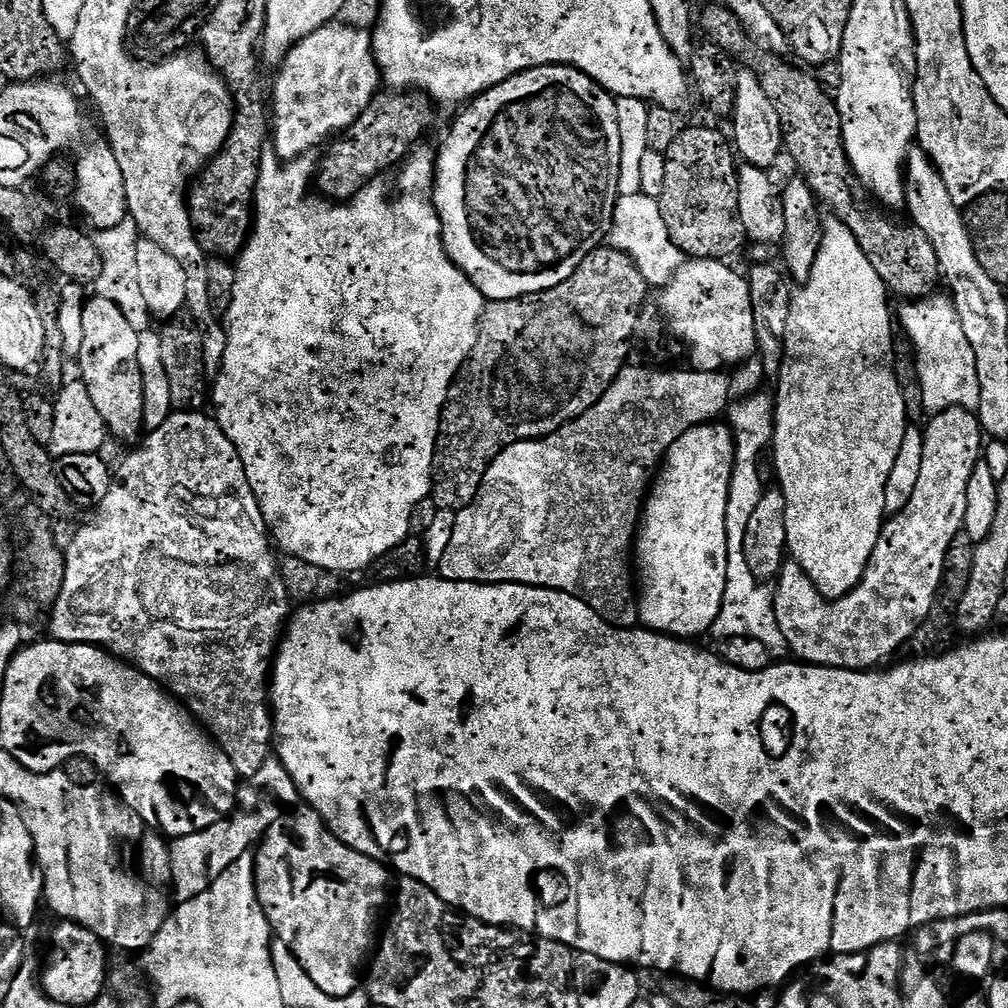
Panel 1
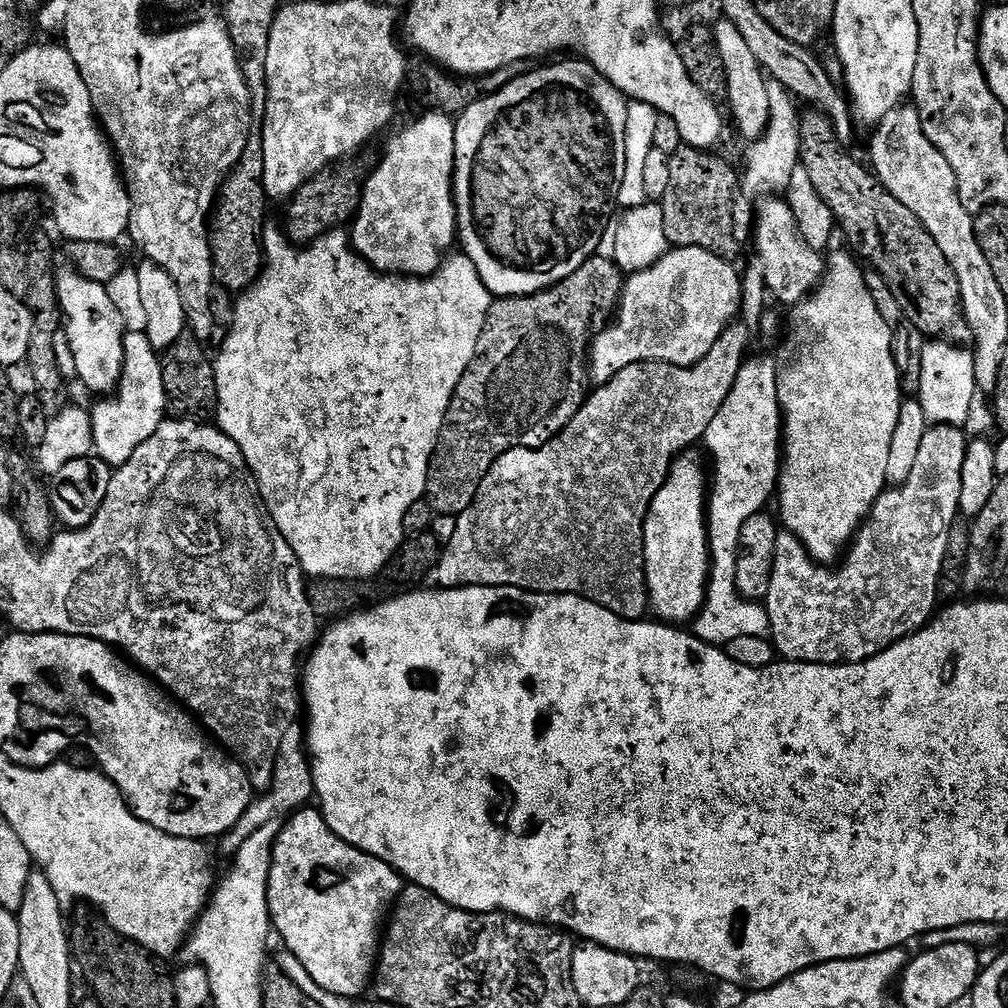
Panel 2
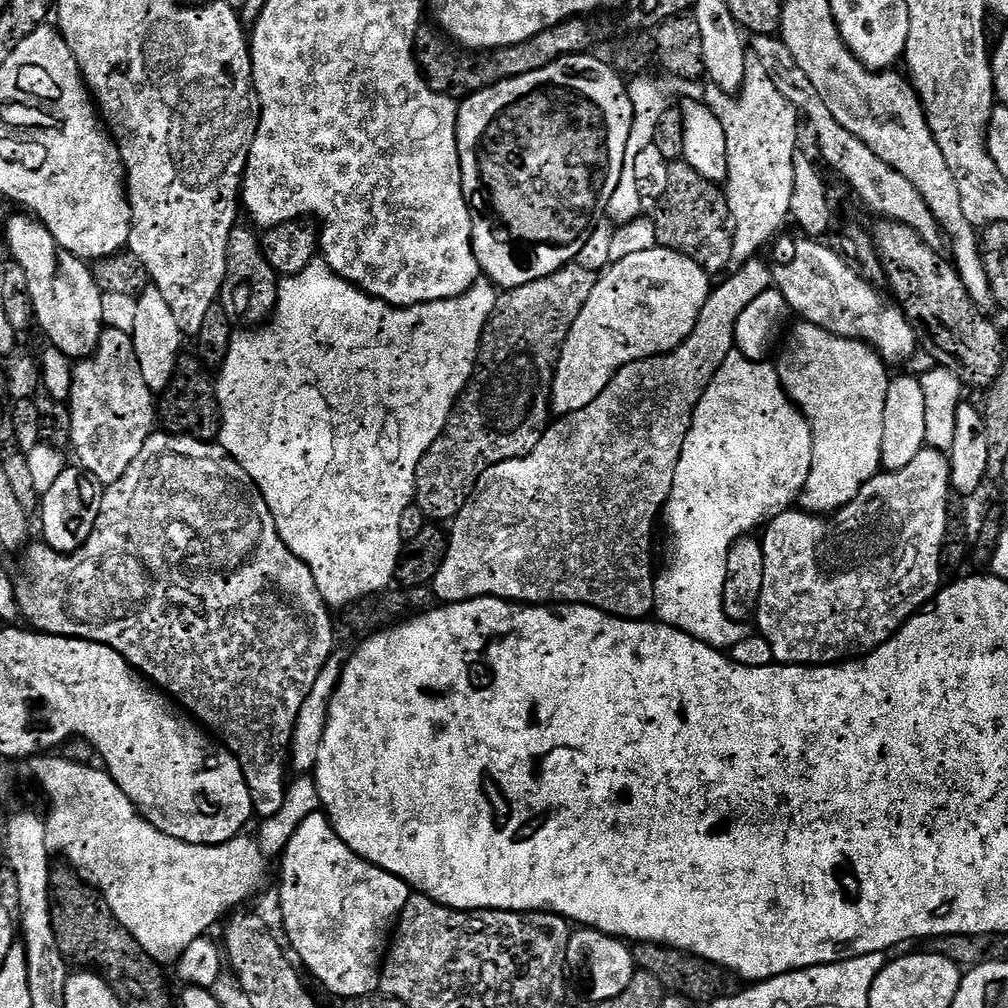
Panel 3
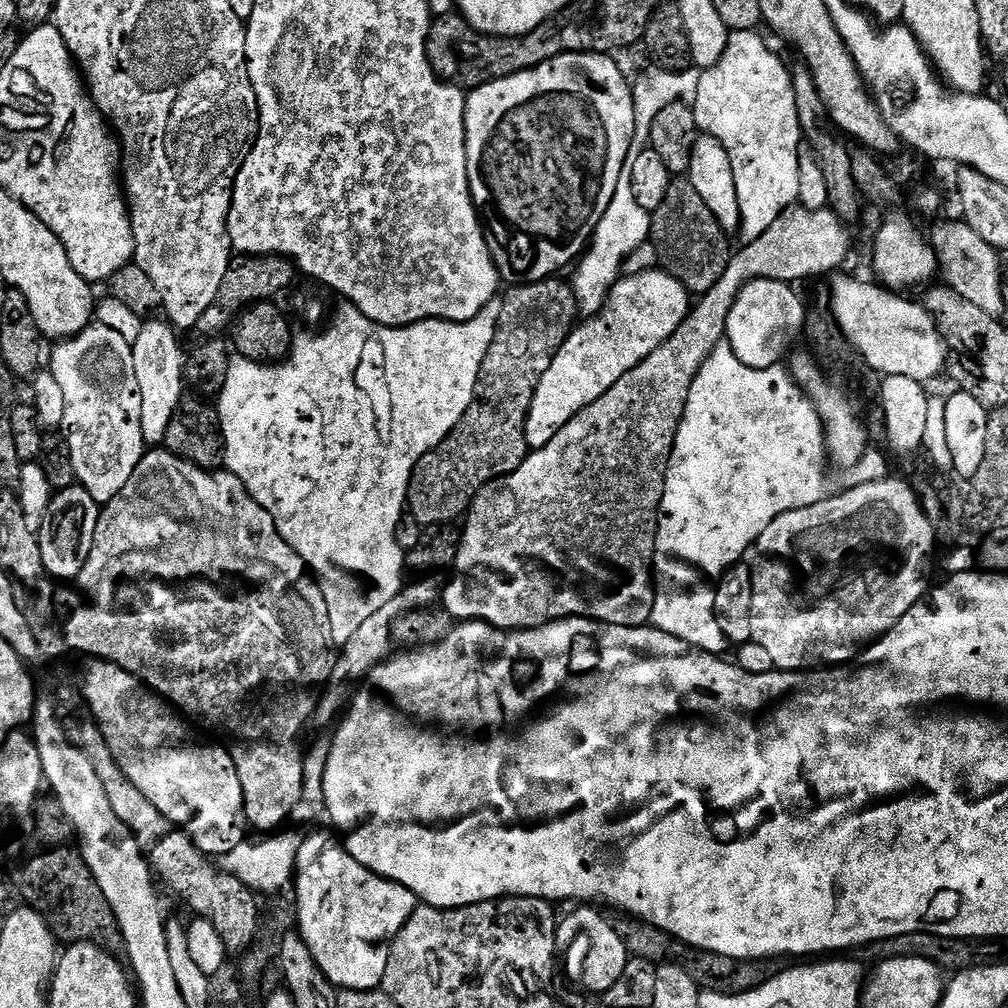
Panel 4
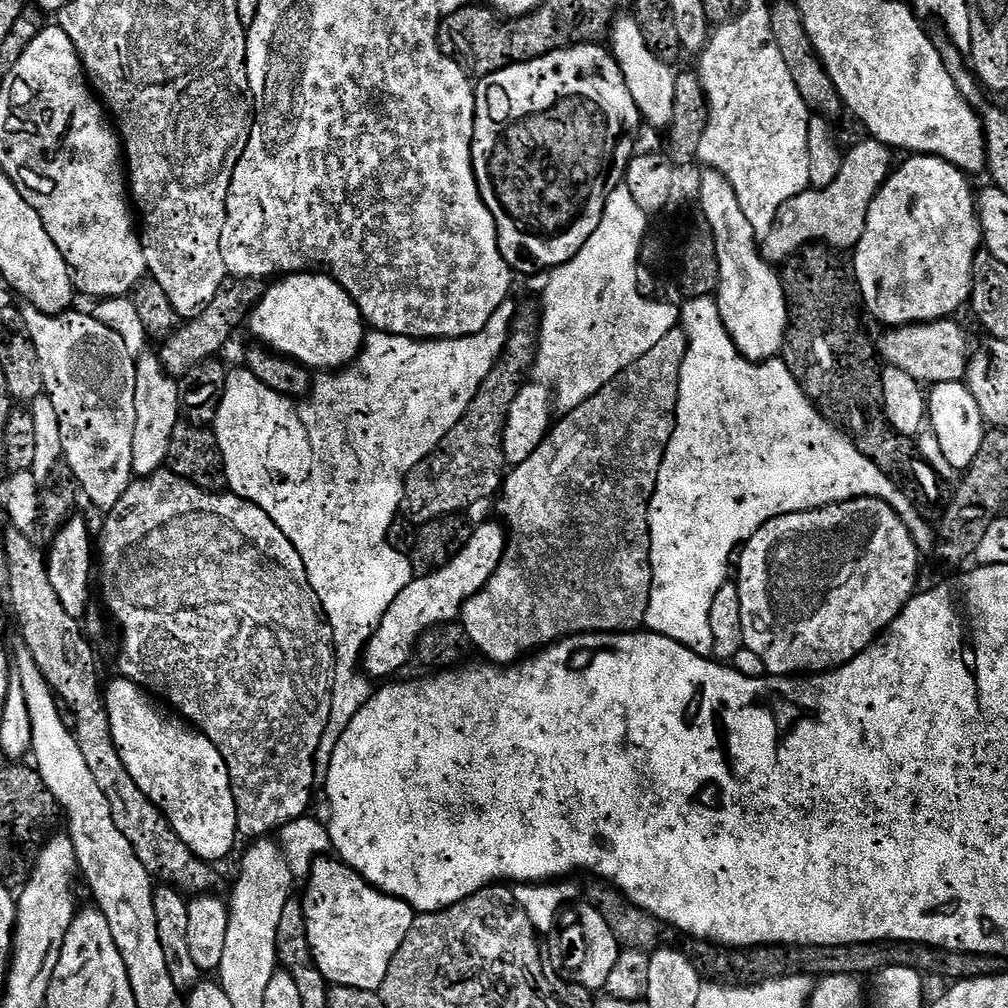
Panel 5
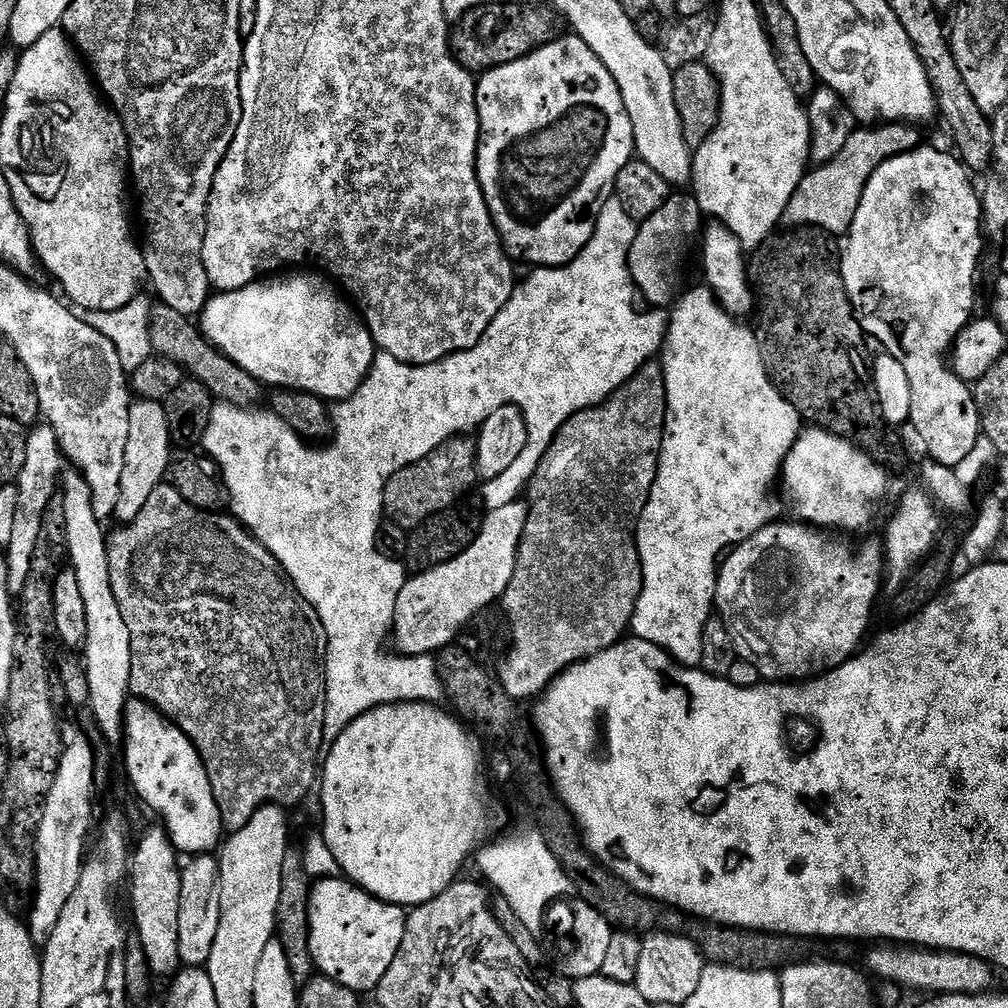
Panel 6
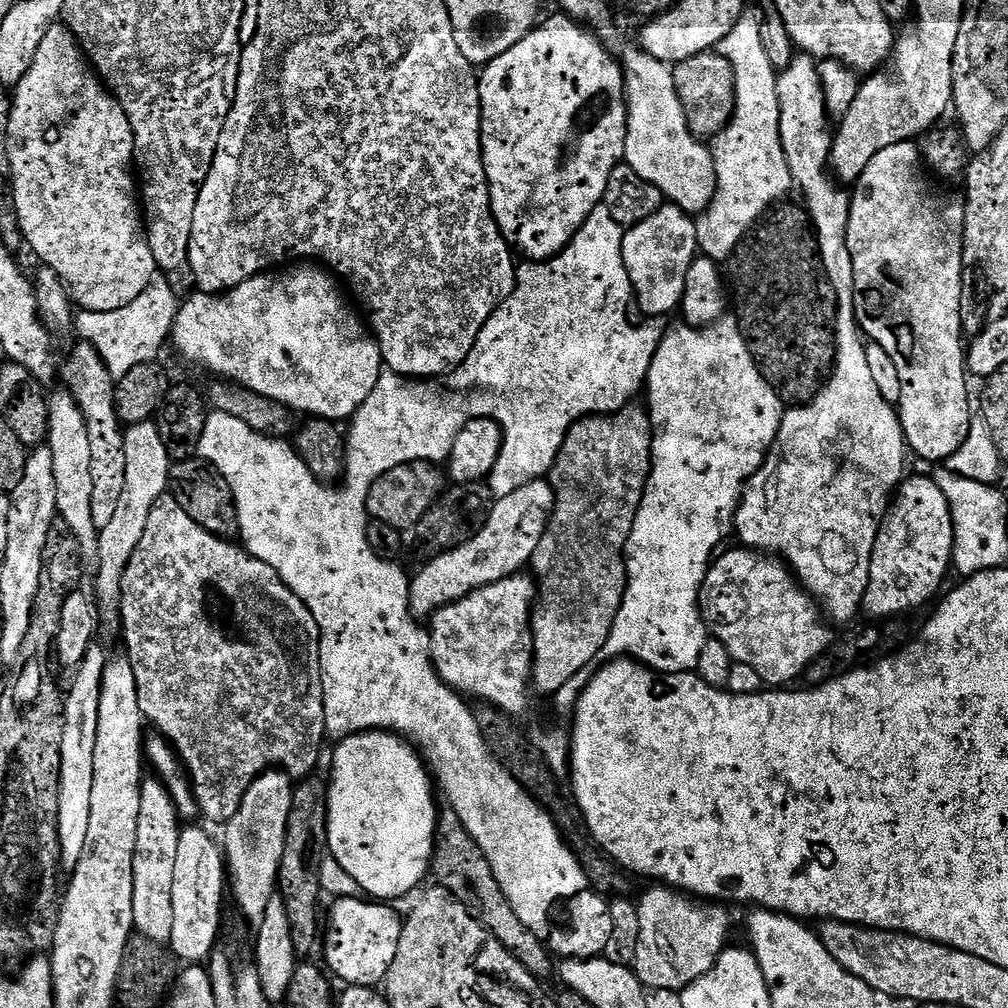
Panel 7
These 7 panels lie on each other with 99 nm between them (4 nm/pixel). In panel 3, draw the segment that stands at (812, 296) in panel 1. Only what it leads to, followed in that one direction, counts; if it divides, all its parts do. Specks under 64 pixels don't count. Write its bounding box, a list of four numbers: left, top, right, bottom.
[774,322,890,514]

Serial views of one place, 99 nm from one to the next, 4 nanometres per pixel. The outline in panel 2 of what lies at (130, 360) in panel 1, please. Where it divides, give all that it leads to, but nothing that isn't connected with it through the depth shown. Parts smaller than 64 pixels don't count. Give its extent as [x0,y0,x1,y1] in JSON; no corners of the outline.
[56,266,126,393]

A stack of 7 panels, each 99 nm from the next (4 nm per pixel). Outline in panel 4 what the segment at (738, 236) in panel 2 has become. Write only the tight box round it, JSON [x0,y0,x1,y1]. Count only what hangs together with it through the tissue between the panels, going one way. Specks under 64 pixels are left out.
[651,178,733,294]

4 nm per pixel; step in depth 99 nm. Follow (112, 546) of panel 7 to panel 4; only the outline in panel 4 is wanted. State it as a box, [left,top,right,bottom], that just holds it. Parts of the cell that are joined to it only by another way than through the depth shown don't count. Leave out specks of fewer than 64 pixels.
[132,319,186,446]

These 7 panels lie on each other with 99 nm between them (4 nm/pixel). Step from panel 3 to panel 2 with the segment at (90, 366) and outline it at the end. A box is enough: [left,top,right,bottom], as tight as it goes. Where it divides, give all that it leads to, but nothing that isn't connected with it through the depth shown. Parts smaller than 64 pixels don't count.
[91,332,169,469]

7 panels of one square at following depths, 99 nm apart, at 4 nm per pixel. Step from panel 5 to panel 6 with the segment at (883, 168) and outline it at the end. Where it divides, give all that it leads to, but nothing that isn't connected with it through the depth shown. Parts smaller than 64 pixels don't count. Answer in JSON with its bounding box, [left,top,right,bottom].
[788,122,921,234]

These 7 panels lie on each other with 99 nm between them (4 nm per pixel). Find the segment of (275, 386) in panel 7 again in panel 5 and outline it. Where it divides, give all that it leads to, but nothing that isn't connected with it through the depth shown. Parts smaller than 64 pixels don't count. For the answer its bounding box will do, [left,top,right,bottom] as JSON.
[246,272,366,374]

